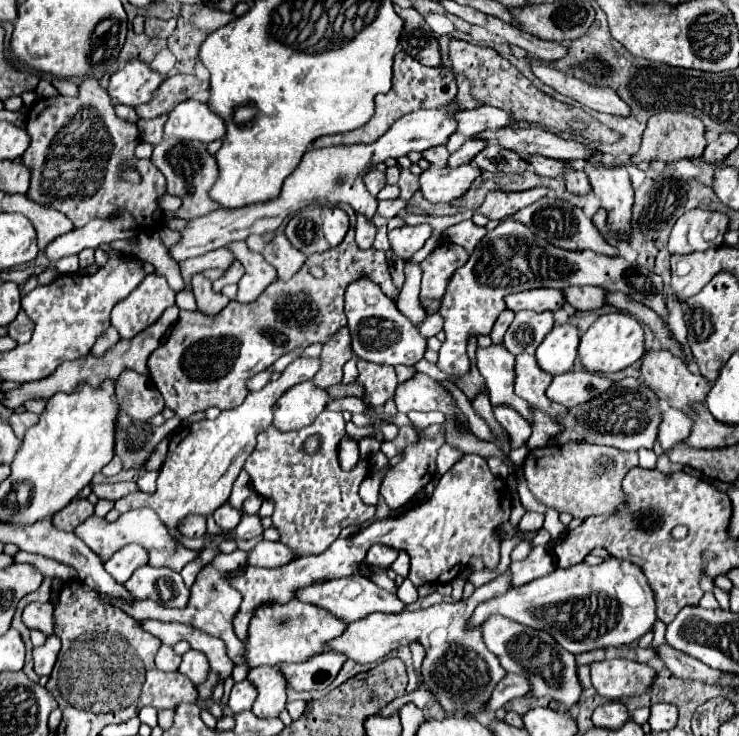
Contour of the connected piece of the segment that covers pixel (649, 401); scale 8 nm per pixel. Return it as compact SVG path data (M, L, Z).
M624 378L612 384L602 396L570 408L568 414L562 418L566 430L556 436L560 444L568 440L576 442L592 442L592 444L608 444L620 450L638 450L638 448L652 448L658 436L660 424L660 410L656 406L654 392L638 382L636 378Z

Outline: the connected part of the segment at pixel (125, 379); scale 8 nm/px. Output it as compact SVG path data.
M130 368L116 378L114 386L120 408L134 420L146 422L164 408L162 394L158 394L154 384L148 386L148 376L142 376Z

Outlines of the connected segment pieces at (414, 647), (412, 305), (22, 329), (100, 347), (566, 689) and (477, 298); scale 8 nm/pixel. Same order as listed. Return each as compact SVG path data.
M414 640L414 642L410 642L410 652L412 652L412 660L414 660L414 670L416 670L416 676L418 676L418 688L422 686L422 662L424 662L424 656L426 656L426 652L424 652L424 646L418 642L418 640Z
M411 260L405 262L405 282L400 290L398 296L398 310L412 320L412 324L420 326L422 320L426 318L426 312L420 306L419 293L422 278L422 271L418 264L413 263Z
M20 310L20 314L16 316L16 320L12 324L8 324L8 336L12 336L12 326L14 326L14 332L16 334L22 334L24 338L18 342L18 344L24 344L32 338L32 330L34 330L34 322Z
M110 326L110 328L96 340L96 344L94 344L94 348L92 348L92 354L100 358L100 354L106 354L108 350L112 350L118 340L120 340L118 332L114 330L114 326Z
M504 616L488 618L482 626L482 634L484 634L486 646L498 656L498 660L506 672L528 676L528 682L532 686L532 690L530 690L532 696L536 696L536 698L548 696L552 700L562 702L566 708L572 708L574 704L580 702L584 688L578 680L576 658L568 650L558 646L558 642L550 634L546 634L544 630L534 630L530 626L522 626Z
M504 220L498 228L490 230L476 250L470 254L468 262L460 266L442 298L440 314L444 316L446 342L440 348L438 368L452 376L468 374L470 360L466 354L468 336L490 334L494 320L506 308L504 296L512 292L532 290L532 288L560 288L566 286L600 286L604 290L618 290L632 296L636 302L650 306L656 314L666 318L666 304L662 296L662 278L648 268L626 262L622 256L602 256L590 250L560 250L546 240L532 234L522 222Z

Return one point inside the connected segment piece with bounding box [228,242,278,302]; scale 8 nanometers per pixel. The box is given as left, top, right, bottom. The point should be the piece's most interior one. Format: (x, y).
(259, 275)

